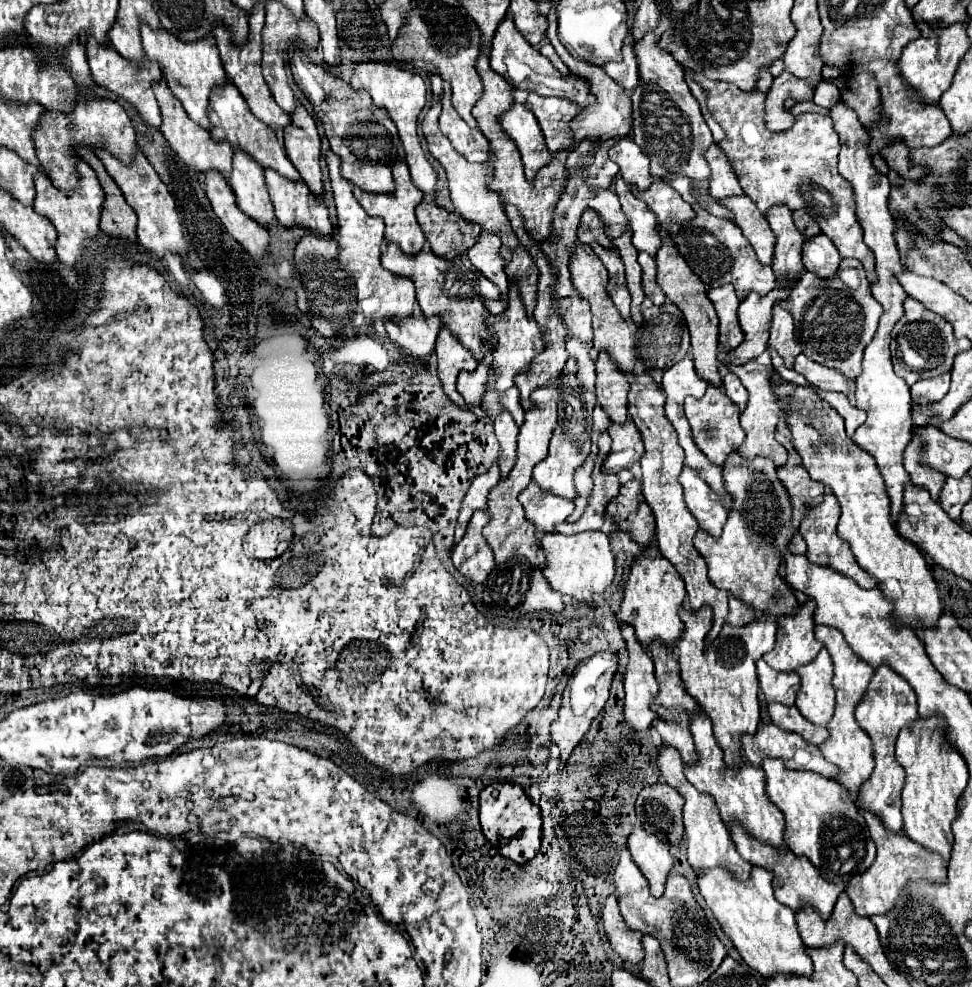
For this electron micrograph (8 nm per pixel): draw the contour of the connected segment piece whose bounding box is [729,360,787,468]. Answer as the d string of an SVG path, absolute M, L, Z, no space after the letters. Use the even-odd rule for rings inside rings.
M751 360L749 364L743 364L743 366L729 366L731 372L735 372L739 376L739 380L743 382L743 386L747 388L749 392L749 404L745 408L745 412L741 414L741 428L745 430L747 438L745 442L737 448L737 452L743 456L743 458L757 458L757 456L763 456L763 458L769 458L775 462L777 468L785 466L787 464L787 450L775 440L775 430L777 430L777 424L779 424L779 418L781 418L781 408L775 400L775 396L771 394L771 386L769 386L769 378L771 378L771 370L767 366L761 366L757 364L755 360Z

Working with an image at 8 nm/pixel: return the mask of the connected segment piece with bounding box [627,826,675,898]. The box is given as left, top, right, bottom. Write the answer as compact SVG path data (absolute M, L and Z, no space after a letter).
M637 826L627 840L627 850L631 852L631 858L641 874L649 880L651 894L659 898L665 890L665 880L671 874L675 862L669 854L667 842L659 842L655 836Z

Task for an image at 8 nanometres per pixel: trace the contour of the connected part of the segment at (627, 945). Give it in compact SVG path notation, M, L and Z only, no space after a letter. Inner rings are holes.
M609 896L605 906L603 906L603 924L605 924L605 932L607 938L611 942L611 948L627 962L639 964L643 962L643 946L641 946L641 938L643 934L633 932L631 928L627 928L621 912L619 912L619 902L617 896Z

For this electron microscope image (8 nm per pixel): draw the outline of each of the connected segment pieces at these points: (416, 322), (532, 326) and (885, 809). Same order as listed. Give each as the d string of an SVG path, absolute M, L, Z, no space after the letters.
M409 316L399 322L387 320L383 322L389 338L401 346L407 354L415 358L427 358L435 350L435 340L441 330L441 320L437 316Z
M513 280L509 282L509 306L503 314L499 314L493 322L493 328L497 330L499 334L499 342L493 350L493 366L499 374L499 380L497 380L497 390L507 390L509 386L513 386L513 378L517 372L523 372L531 358L535 354L539 354L545 346L543 346L543 334L541 334L541 328L537 326L535 318L529 318L527 312L525 312L525 306L521 302L521 296L519 296L519 290L515 288Z
M883 664L875 670L875 674L867 686L865 698L857 704L855 718L857 718L859 726L869 734L869 738L873 742L873 752L875 752L873 754L875 770L873 770L871 778L861 786L859 804L865 806L865 810L877 814L889 830L901 832L903 830L901 790L903 790L903 782L905 782L905 770L895 760L895 740L903 726L915 722L917 698L913 694L911 686L907 686L907 682L903 682L903 678L899 678L899 674L895 674L895 670L889 670L889 666Z

